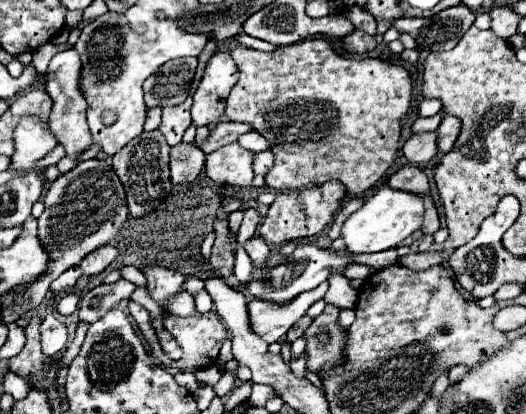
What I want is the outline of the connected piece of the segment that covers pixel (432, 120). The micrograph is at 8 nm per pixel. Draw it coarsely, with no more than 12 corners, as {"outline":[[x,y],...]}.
{"outline":[[445,111],[433,117],[419,117],[413,133],[437,131]]}

